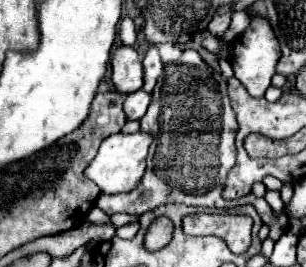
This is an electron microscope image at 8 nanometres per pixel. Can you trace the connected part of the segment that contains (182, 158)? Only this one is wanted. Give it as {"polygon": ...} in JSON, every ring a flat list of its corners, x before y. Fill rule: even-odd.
{"polygon":[[186,49,176,63,164,65,164,73,158,79,152,93,152,103,150,95,142,89,132,95,126,95,124,113,128,119,140,119,146,113,140,119,140,125,142,129,152,131,154,141,146,157,148,167,142,181,130,193,98,197,96,205,106,215,116,215,116,213,142,215,166,203,202,205,216,209,252,205,258,211,260,219,266,225,270,225,270,237,274,241,286,231,288,227,286,215,276,217,264,199,258,199,252,193,248,193,240,201,222,199,222,187,226,175,232,169,232,163,236,161,234,135,238,125,226,93,226,81,222,79,222,83,218,83,212,67,208,67,194,49]]}

